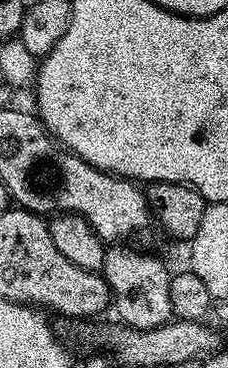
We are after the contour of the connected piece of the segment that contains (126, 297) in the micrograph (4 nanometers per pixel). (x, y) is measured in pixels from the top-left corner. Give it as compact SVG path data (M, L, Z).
M113 244L106 249L100 268L106 284L109 285L111 306L122 318L126 327L135 330L159 328L173 318L171 308L171 270L168 270L153 254L132 250L129 244Z

